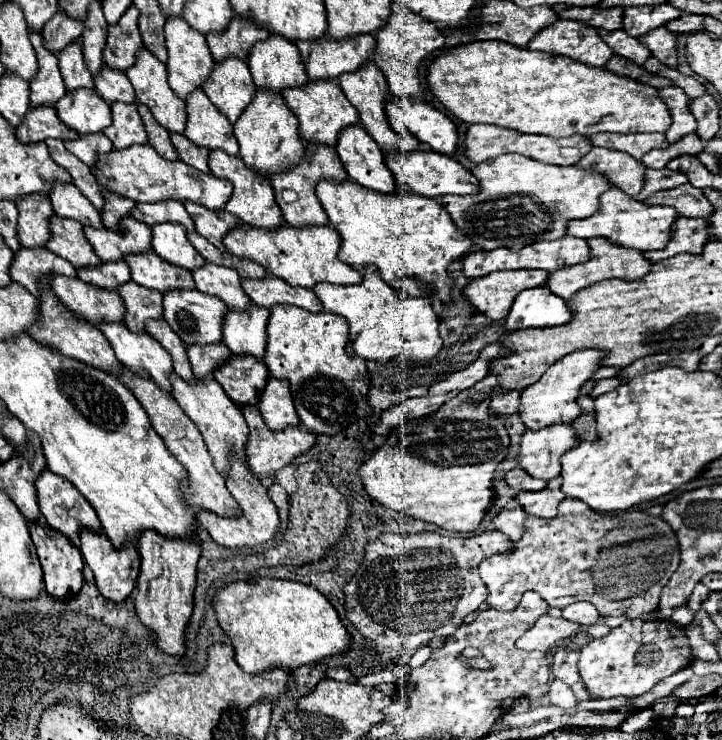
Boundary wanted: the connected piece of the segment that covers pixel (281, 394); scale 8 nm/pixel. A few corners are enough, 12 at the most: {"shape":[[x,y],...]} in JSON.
{"shape":[[270,377],[258,411],[272,431],[298,427],[290,383]]}

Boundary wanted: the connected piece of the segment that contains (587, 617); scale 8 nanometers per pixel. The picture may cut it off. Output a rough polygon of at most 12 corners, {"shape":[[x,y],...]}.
{"shape":[[578,601],[562,611],[562,617],[580,625],[596,625],[600,619],[592,603]]}

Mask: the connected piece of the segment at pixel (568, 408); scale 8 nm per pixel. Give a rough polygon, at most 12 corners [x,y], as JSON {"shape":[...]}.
{"shape":[[574,351],[522,391],[528,429],[582,415],[580,387],[606,353]]}

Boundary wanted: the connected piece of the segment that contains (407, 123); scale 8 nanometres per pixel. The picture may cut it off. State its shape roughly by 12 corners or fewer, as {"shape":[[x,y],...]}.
{"shape":[[392,99],[390,125],[454,155],[456,125],[430,103]]}

